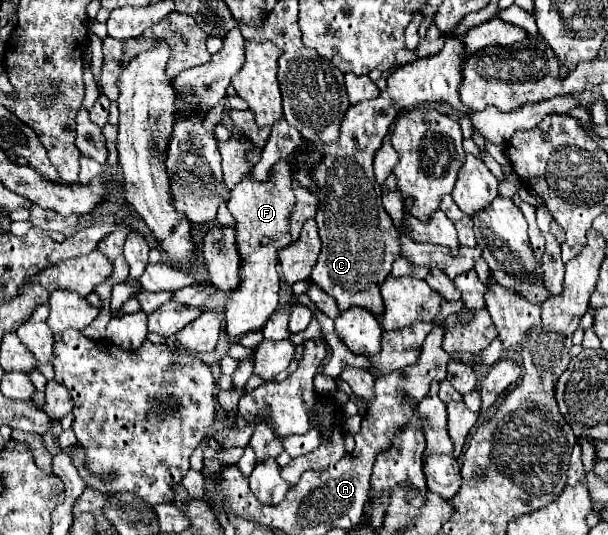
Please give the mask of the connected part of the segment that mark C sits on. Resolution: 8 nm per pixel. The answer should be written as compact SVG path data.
M446 39L446 45L438 55L398 67L388 77L386 91L376 99L352 105L342 119L340 137L334 143L324 145L322 161L312 171L312 179L324 189L324 205L316 215L322 253L310 279L336 299L340 311L364 307L372 315L384 313L380 285L390 275L394 259L400 257L400 243L398 231L382 207L380 185L376 183L372 161L396 115L404 109L408 111L428 101L446 101L454 109L466 113L466 107L462 107L462 101L458 99L458 83L462 83L460 77L464 67L460 43L460 39Z

